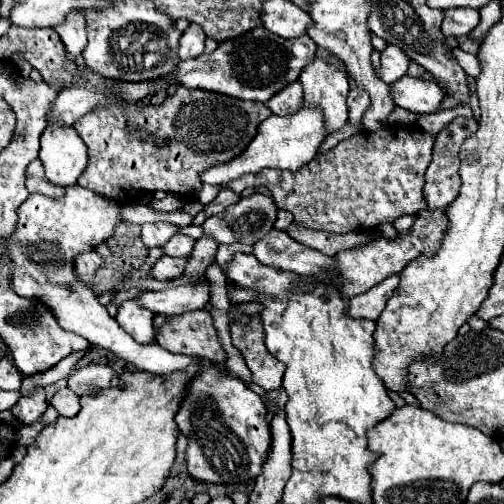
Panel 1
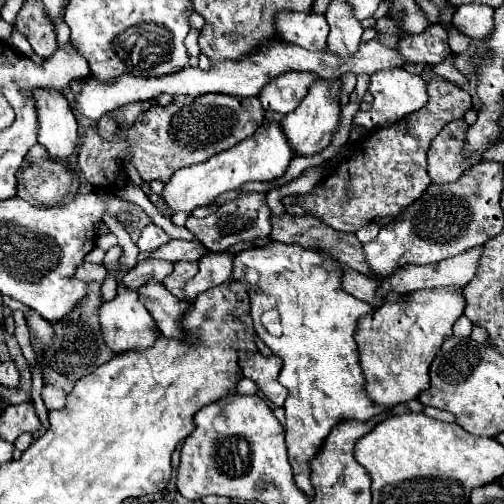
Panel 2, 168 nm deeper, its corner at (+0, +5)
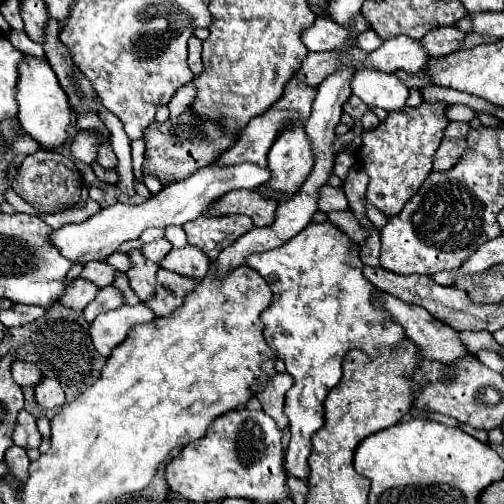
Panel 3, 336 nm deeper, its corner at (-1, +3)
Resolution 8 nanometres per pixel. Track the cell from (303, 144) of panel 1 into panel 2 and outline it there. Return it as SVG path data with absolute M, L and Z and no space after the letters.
M270 124L268 130L260 128L252 138L240 142L240 146L234 146L232 150L224 154L216 154L216 158L210 158L208 162L180 168L164 186L160 198L166 202L170 214L176 214L176 212L190 214L194 208L210 206L222 192L238 190L246 182L280 178L286 172L292 156L294 156L292 148L288 146L288 140L284 138L280 124Z

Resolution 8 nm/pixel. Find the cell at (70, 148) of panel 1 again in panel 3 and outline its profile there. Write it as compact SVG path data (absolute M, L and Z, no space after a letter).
M25 58L25 64L19 66L19 82L17 82L17 104L19 104L19 122L29 136L33 136L43 148L63 146L69 138L71 128L71 108L67 102L67 94L57 82L57 76L47 60Z

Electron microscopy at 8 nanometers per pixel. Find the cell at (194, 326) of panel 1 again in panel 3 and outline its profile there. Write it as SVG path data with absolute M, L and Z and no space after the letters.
M131 250L129 256L133 262L133 268L127 272L129 286L141 302L147 302L153 298L159 266L153 264L151 260L145 260L145 256L139 250Z

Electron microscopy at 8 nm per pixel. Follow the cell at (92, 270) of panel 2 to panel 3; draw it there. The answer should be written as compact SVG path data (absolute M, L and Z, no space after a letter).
M75 278L67 286L65 296L61 298L61 304L69 306L73 310L83 310L97 296L97 292L99 292L99 288L93 282L85 280L85 278Z

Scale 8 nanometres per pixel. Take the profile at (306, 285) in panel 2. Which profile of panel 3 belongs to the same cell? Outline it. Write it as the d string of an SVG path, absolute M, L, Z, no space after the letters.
M329 220L323 224L311 222L305 230L293 236L281 248L267 250L263 254L253 254L245 258L245 264L257 270L267 280L273 292L273 306L269 306L269 310L265 310L261 318L265 324L263 334L269 348L285 362L287 372L295 380L285 398L285 414L289 418L289 430L291 430L291 440L285 454L285 470L289 476L307 480L309 478L307 458L311 454L311 436L323 426L323 402L327 394L341 382L343 356L351 348L359 348L369 356L375 356L381 346L393 346L401 342L405 338L405 332L399 324L391 320L391 316L385 310L381 310L379 304L375 306L371 302L375 286L361 274L363 264L359 260L359 252L353 250L353 242Z

